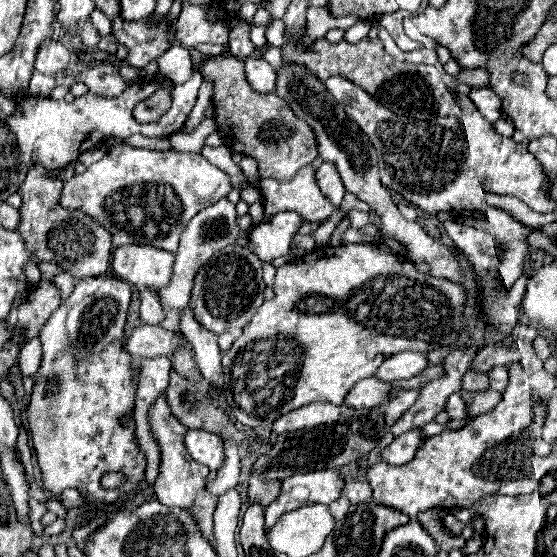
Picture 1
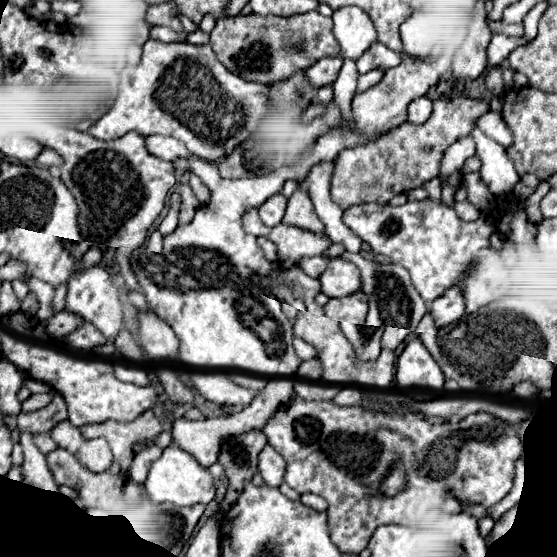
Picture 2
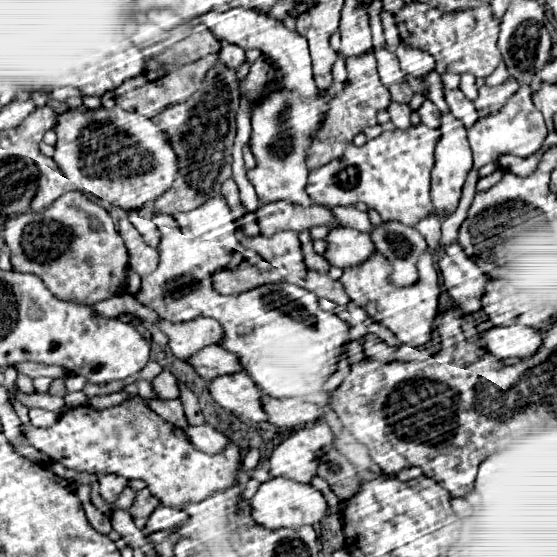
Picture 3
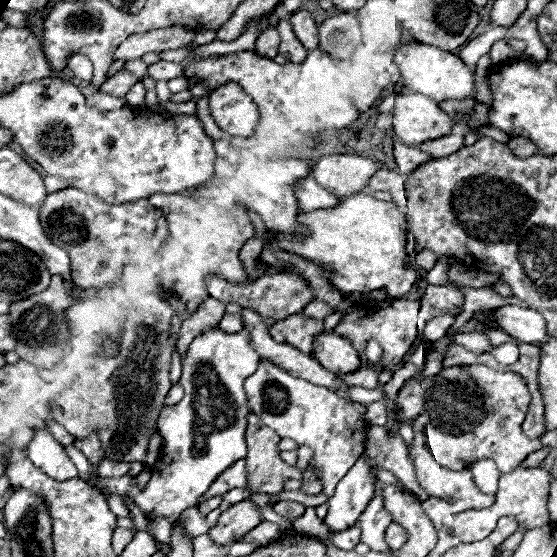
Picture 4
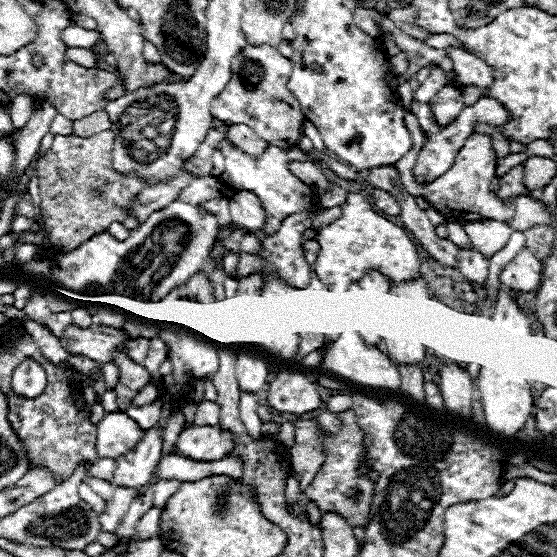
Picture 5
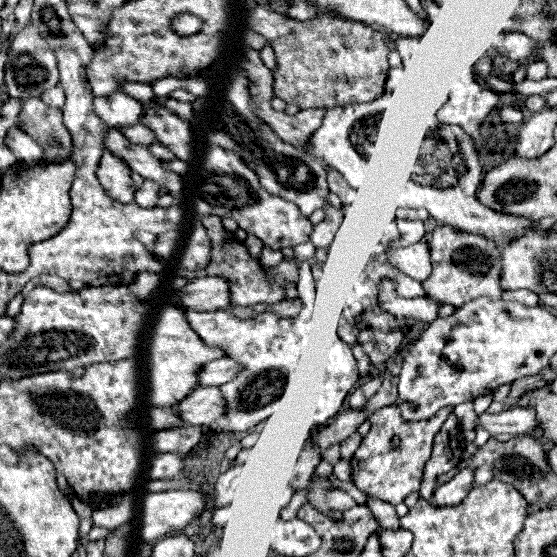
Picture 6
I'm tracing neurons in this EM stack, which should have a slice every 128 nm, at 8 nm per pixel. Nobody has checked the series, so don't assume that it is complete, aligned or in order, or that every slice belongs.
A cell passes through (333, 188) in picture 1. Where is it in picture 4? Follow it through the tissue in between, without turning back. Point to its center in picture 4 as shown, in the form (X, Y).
(305, 366)

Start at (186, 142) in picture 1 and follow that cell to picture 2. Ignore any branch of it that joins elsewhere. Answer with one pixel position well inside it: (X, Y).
(454, 156)

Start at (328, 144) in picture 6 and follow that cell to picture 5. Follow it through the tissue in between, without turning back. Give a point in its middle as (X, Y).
(224, 35)

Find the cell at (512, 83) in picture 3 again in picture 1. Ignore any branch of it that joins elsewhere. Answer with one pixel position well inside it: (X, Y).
(54, 54)

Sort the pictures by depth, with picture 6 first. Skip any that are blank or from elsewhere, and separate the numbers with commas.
6, 5, 4, 3, 2, 1

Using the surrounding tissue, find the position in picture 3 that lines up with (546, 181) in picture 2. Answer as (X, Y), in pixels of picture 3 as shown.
(477, 71)

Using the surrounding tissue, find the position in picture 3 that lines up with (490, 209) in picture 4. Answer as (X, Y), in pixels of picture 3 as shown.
(422, 412)

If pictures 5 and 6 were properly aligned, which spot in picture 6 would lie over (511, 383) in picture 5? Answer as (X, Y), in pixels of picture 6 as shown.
(193, 515)

